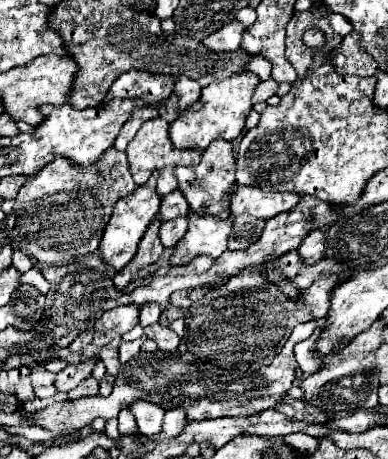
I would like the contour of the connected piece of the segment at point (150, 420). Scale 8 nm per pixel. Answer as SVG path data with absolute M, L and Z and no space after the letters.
M134 402L134 406L130 406L130 412L136 418L136 426L140 434L154 436L156 432L160 432L164 412L166 412L162 406L152 402Z

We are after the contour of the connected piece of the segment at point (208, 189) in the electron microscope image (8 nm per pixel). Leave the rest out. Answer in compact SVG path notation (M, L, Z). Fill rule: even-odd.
M216 140L208 146L208 150L202 154L202 160L198 166L194 168L176 168L174 174L180 182L180 192L186 196L190 210L198 212L198 214L212 214L212 216L220 216L220 218L228 218L230 216L230 206L228 206L228 198L234 192L234 186L238 186L236 182L236 158L234 158L234 148L230 142L226 140Z

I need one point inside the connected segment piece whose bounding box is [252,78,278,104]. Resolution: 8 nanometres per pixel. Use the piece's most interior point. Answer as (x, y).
(265, 89)

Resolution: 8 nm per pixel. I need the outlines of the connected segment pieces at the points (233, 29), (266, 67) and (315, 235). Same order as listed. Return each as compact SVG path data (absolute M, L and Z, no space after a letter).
M230 22L228 26L224 26L222 30L210 34L208 38L204 38L204 46L214 50L214 52L234 52L240 48L240 40L244 34L244 26L242 22Z
M260 54L255 55L251 59L251 62L249 61L247 63L247 68L251 70L251 72L254 72L256 75L258 75L261 80L266 80L271 76L272 72L271 63L263 56L260 56Z
M312 230L300 244L298 248L298 254L310 262L310 264L316 264L324 258L326 254L326 236L322 230Z

